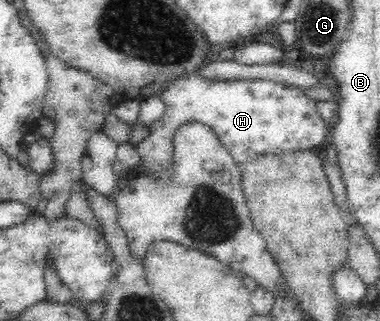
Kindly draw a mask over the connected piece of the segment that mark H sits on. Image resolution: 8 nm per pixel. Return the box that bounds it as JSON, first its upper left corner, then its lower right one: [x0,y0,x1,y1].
[136,74,327,179]

